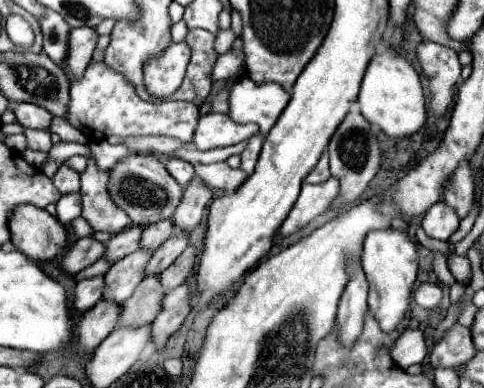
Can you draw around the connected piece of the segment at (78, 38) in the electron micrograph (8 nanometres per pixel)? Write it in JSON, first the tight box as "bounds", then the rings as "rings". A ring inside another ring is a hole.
{"bounds":[64,27,98,79],"rings":[[[76,27],[70,33],[70,53],[68,63],[64,67],[64,73],[68,79],[80,77],[92,57],[92,51],[96,47],[98,33],[94,27]]]}

